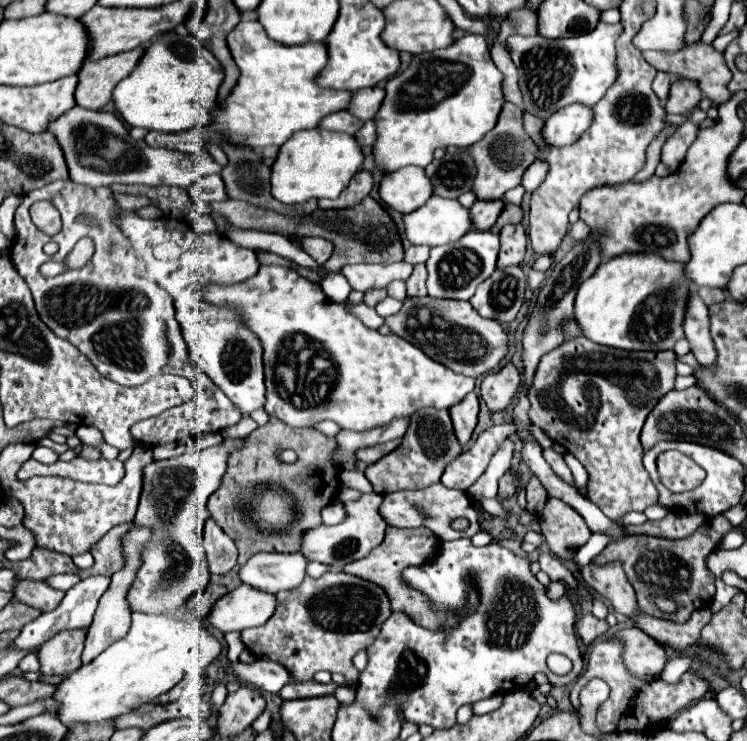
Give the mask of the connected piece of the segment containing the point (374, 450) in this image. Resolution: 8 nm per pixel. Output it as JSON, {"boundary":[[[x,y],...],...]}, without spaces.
{"boundary":[[[393,440],[393,442],[383,442],[383,444],[375,444],[375,446],[367,446],[367,448],[359,448],[357,450],[357,460],[361,460],[361,462],[365,462],[365,464],[373,464],[373,462],[377,462],[379,458],[383,458],[383,456],[387,456],[389,452],[393,452],[395,448],[397,448],[397,440]]]}

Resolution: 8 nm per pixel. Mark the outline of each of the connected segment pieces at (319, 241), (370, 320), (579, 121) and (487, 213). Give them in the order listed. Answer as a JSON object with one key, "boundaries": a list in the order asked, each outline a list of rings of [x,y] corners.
{"boundaries":[[[[301,238],[299,244],[319,264],[325,264],[333,252],[333,244],[329,240],[323,240],[323,238]]],[[[343,300],[341,304],[343,304],[343,306],[347,306],[347,310],[349,310],[349,312],[353,312],[353,316],[357,316],[357,318],[367,326],[367,328],[377,330],[379,326],[383,326],[383,324],[385,324],[385,320],[383,320],[381,316],[377,316],[375,308],[369,308],[369,306],[365,306],[363,302],[361,302],[361,304],[349,304],[347,300]]],[[[571,104],[549,116],[543,128],[547,146],[567,146],[579,140],[579,136],[593,124],[593,110],[583,104]]],[[[477,200],[471,206],[471,216],[477,230],[489,230],[503,210],[503,200]]]]}

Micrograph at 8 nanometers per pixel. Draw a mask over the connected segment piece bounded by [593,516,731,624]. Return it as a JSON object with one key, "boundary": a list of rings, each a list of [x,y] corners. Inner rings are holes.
{"boundary":[[[715,516],[713,522],[701,524],[691,536],[681,540],[667,540],[647,534],[627,534],[621,540],[611,542],[593,562],[595,564],[607,564],[619,560],[625,568],[625,574],[631,582],[631,586],[637,592],[637,610],[647,616],[655,616],[661,620],[673,620],[673,622],[687,622],[691,612],[697,608],[705,608],[711,604],[715,596],[715,576],[707,568],[707,556],[715,550],[719,538],[731,530],[731,524],[725,520],[725,516]],[[651,594],[661,594],[669,598],[677,598],[677,612],[665,614],[657,610],[657,606],[651,600]]]}

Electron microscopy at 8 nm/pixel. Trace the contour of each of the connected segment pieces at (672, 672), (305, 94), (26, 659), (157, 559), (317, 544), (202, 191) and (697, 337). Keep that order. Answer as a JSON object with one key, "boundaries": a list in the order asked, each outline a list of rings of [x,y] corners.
{"boundaries":[[[[687,654],[673,656],[673,658],[667,662],[665,670],[661,672],[661,678],[663,678],[665,682],[679,682],[681,676],[691,668],[691,664],[693,664],[693,656],[687,656]]],[[[255,20],[237,24],[237,28],[227,36],[227,42],[237,66],[241,68],[241,78],[235,86],[235,92],[227,98],[225,110],[215,108],[215,120],[207,130],[193,128],[175,134],[149,132],[145,136],[145,142],[149,146],[165,146],[189,154],[201,152],[201,146],[205,146],[207,138],[215,144],[221,144],[225,140],[231,144],[249,144],[251,148],[265,148],[271,144],[281,146],[297,130],[317,128],[327,114],[347,110],[353,96],[351,92],[327,90],[315,82],[317,74],[327,64],[325,42],[289,48],[285,44],[269,40],[263,26]]],[[[37,654],[23,656],[23,660],[19,662],[19,670],[22,672],[37,672],[39,670],[39,656]]],[[[229,438],[219,446],[171,460],[155,460],[143,468],[143,488],[133,522],[149,528],[151,538],[141,550],[141,566],[127,592],[131,612],[171,614],[207,588],[209,570],[201,544],[201,526],[209,518],[207,500],[221,486],[229,456],[243,444],[245,438]]],[[[371,492],[371,494],[363,494],[355,502],[345,504],[349,516],[341,524],[337,524],[337,526],[325,526],[325,524],[321,524],[319,528],[305,532],[301,552],[309,560],[317,560],[317,562],[327,564],[327,566],[337,566],[337,570],[341,570],[349,562],[365,558],[385,538],[387,524],[385,524],[385,520],[379,514],[381,502],[383,502],[383,496],[377,494],[377,492]]],[[[209,174],[209,176],[201,176],[191,188],[189,194],[193,200],[201,200],[201,202],[223,202],[227,200],[225,194],[225,184],[219,178],[219,174]]],[[[691,292],[689,298],[689,312],[685,316],[685,336],[691,344],[691,352],[697,358],[697,362],[713,370],[717,360],[717,350],[709,332],[709,308],[703,304],[697,292]]]]}

